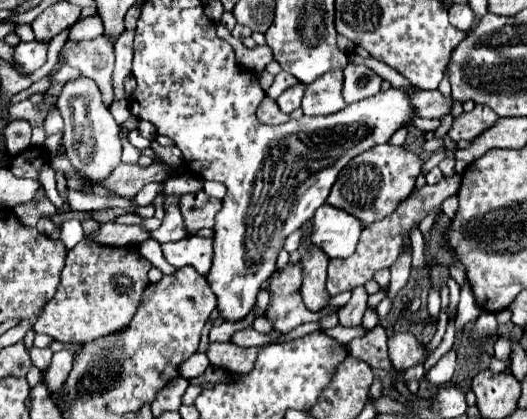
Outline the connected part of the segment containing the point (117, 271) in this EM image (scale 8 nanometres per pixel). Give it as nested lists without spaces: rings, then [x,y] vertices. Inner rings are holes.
[[[88,239],[80,241],[66,255],[58,293],[46,303],[34,331],[46,333],[56,341],[84,345],[126,327],[148,285],[150,267],[150,261],[136,247],[104,247]]]

